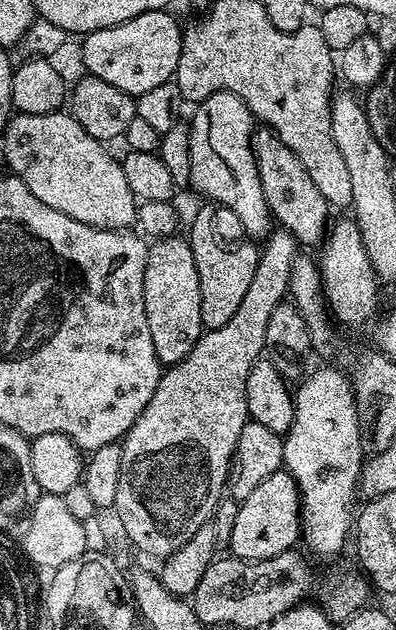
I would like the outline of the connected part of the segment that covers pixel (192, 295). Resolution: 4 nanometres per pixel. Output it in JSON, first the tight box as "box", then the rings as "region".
{"box":[144,234,202,366],"region":[[[175,234],[157,239],[149,247],[144,271],[144,305],[146,326],[150,326],[150,338],[154,341],[156,357],[161,365],[171,366],[182,362],[190,350],[194,350],[202,335],[198,266],[194,266],[194,254],[187,239]]]}

